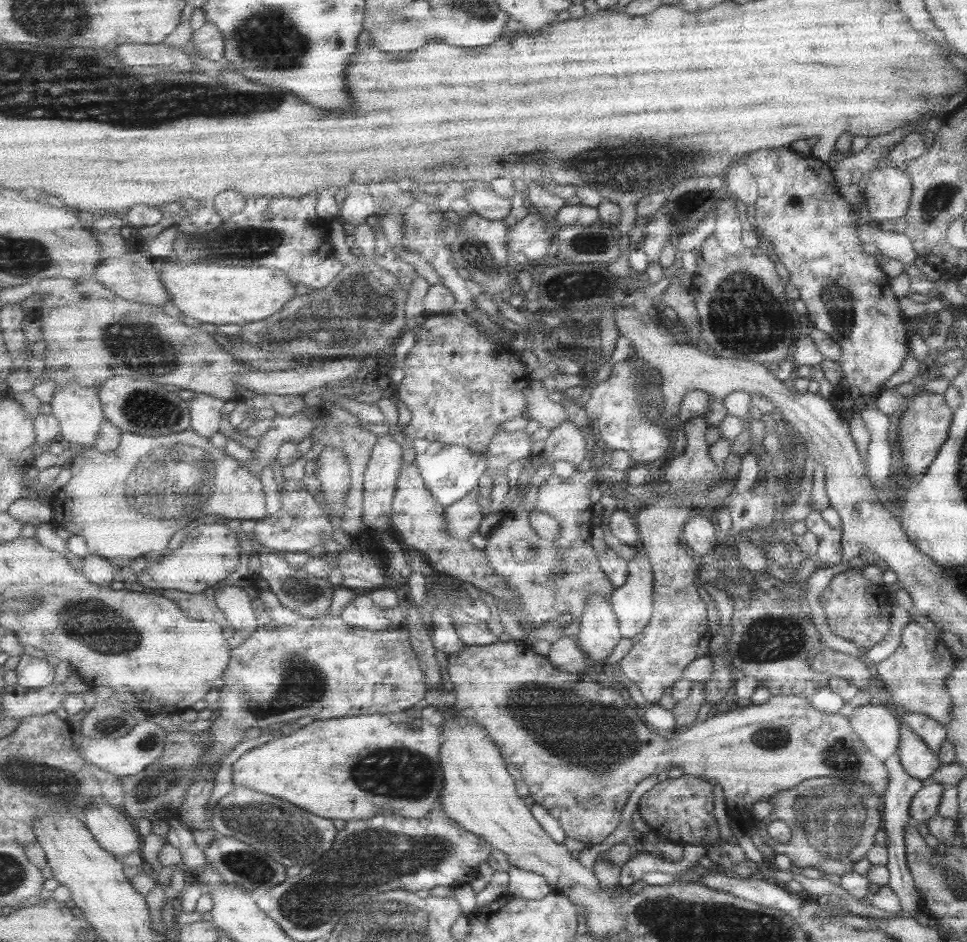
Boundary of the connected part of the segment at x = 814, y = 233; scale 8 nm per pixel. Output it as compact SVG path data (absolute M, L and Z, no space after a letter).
M779 148L779 150L759 150L759 152L751 152L751 156L745 156L745 168L751 170L751 176L757 184L757 200L755 200L755 230L757 230L757 238L761 242L765 242L765 248L767 250L773 250L779 264L787 270L789 274L789 282L791 286L795 286L799 290L799 300L803 300L803 306L807 310L807 320L813 324L813 330L819 330L819 332L825 332L833 342L839 344L839 358L837 358L837 364L839 364L839 370L841 370L841 384L839 384L839 390L833 392L833 398L829 400L837 414L847 422L851 424L851 418L859 416L859 408L863 408L865 404L871 404L875 402L875 398L879 396L879 392L885 388L885 382L899 370L903 358L907 358L907 350L909 350L909 338L905 336L907 328L905 328L905 316L901 314L899 310L899 304L897 304L897 296L893 296L891 292L891 280L881 272L881 266L877 264L877 258L875 256L865 256L861 252L861 242L857 238L857 230L855 230L855 220L853 220L853 212L851 212L851 206L839 198L837 194L837 186L833 182L833 176L831 176L831 168L827 164L823 164L823 160L815 160L815 158L803 158L803 156L797 156L799 152L795 152L793 148Z

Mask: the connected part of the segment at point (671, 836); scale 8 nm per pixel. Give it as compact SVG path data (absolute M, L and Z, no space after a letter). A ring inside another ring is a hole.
M703 776L697 778L675 778L675 780L665 780L661 784L657 784L651 792L647 792L641 802L639 802L639 810L641 816L645 818L645 822L653 828L653 832L657 836L665 836L669 842L673 844L681 844L681 846L721 846L723 838L719 836L719 824L713 816L713 808L715 808L715 798L713 798L713 784L707 782Z

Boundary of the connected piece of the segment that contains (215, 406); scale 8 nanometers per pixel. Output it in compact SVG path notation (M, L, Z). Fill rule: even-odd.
M197 394L191 402L191 430L199 432L201 436L215 436L221 426L221 410L225 406L225 400L219 400L215 396Z

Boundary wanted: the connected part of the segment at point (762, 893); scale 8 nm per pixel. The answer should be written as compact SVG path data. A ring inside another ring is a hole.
M715 870L699 880L701 884L715 888L719 892L729 892L735 898L743 898L747 902L755 902L767 908L775 908L781 910L785 914L793 914L797 916L799 908L803 906L801 894L799 896L791 896L789 892L785 892L783 886L765 882L765 880L753 880L753 878L729 878L725 876L721 870Z

